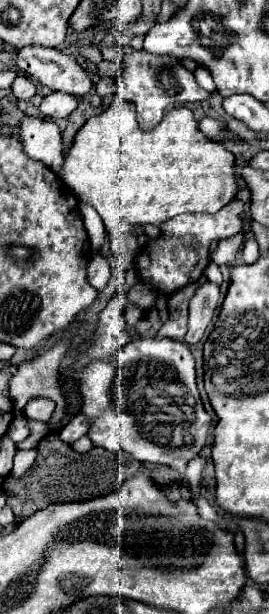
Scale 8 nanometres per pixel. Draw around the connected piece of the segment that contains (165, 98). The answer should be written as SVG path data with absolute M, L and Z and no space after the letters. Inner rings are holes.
M120 47L122 51L122 79L120 79L120 97L132 101L138 109L138 125L144 131L156 127L166 111L166 105L172 103L200 103L210 97L208 91L198 87L194 75L184 69L170 55L152 55L148 51L136 51L132 47Z

